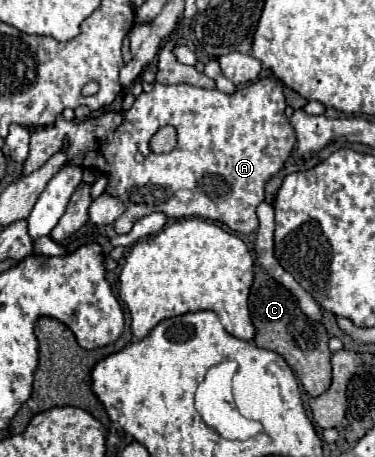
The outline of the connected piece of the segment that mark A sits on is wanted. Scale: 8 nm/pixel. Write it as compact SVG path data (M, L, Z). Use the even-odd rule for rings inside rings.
M274 77L258 79L256 83L246 85L246 87L238 89L238 91L234 91L234 93L230 93L230 95L228 95L228 93L222 93L222 91L218 91L218 89L200 89L200 87L194 87L194 85L160 85L160 83L154 83L154 89L152 89L148 95L142 93L142 95L136 99L136 103L132 105L132 109L126 111L126 113L122 113L122 111L120 111L120 113L104 113L104 115L98 117L98 119L86 119L86 121L80 121L80 123L76 123L76 121L66 121L66 119L60 115L60 117L54 121L54 125L50 125L50 127L38 127L36 131L32 131L32 137L30 137L30 155L28 155L26 163L24 163L22 175L28 175L28 173L36 171L40 165L44 165L54 153L58 153L58 151L64 147L64 139L68 137L68 141L70 141L70 145L68 145L70 161L68 161L68 163L70 163L70 165L82 165L82 167L96 167L96 169L100 169L102 173L106 173L106 175L110 177L110 185L108 185L106 193L114 193L114 195L122 197L124 205L126 205L126 211L124 211L122 217L118 217L118 221L114 223L116 233L130 233L130 229L134 227L134 223L136 223L138 219L150 215L150 213L164 213L164 215L170 217L170 219L194 217L194 215L196 215L196 217L202 217L202 219L220 221L220 223L224 223L226 227L230 227L232 231L236 231L236 233L240 233L240 235L248 235L248 233L252 233L252 231L258 229L256 207L264 201L264 187L266 187L268 179L274 177L274 175L284 167L284 163L286 163L286 159L288 159L288 155L290 155L290 151L294 149L294 143L296 143L294 129L292 129L290 121L286 119L284 109L286 109L286 99L284 99L284 95L282 95L282 85L280 85ZM164 125L172 125L172 127L176 129L176 133L178 133L178 145L176 145L176 149L172 149L170 153L152 153L152 151L150 151L150 139L152 139L152 135L154 135L160 127L164 127Z

